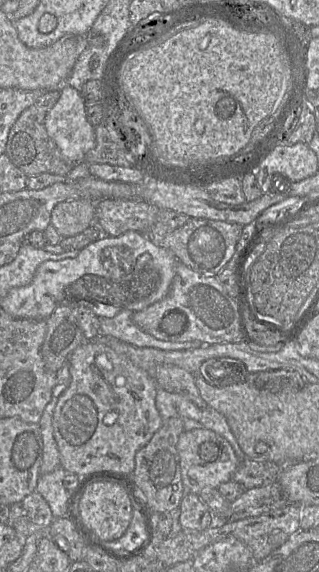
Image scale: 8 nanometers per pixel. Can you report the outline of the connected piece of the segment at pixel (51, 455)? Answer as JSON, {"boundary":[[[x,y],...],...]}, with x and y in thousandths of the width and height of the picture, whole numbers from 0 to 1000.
{"boundary":[[[163,687],[160,701],[144,708],[122,743],[135,771],[135,799],[125,830],[150,829],[191,813],[188,792],[166,759],[163,733],[185,692]]]}

